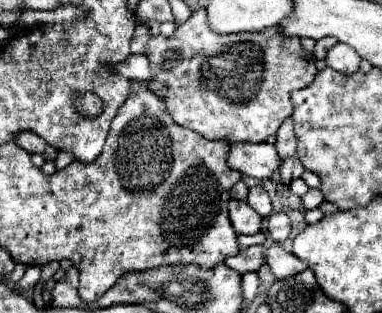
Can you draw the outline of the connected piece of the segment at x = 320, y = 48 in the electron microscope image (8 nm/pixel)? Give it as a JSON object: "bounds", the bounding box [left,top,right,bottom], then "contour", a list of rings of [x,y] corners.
{"bounds":[313,37,337,59],"contour":[[[323,37],[321,41],[317,41],[313,55],[315,55],[317,59],[325,59],[327,51],[329,51],[329,49],[331,49],[335,43],[337,43],[337,39],[333,39],[333,37]]]}

